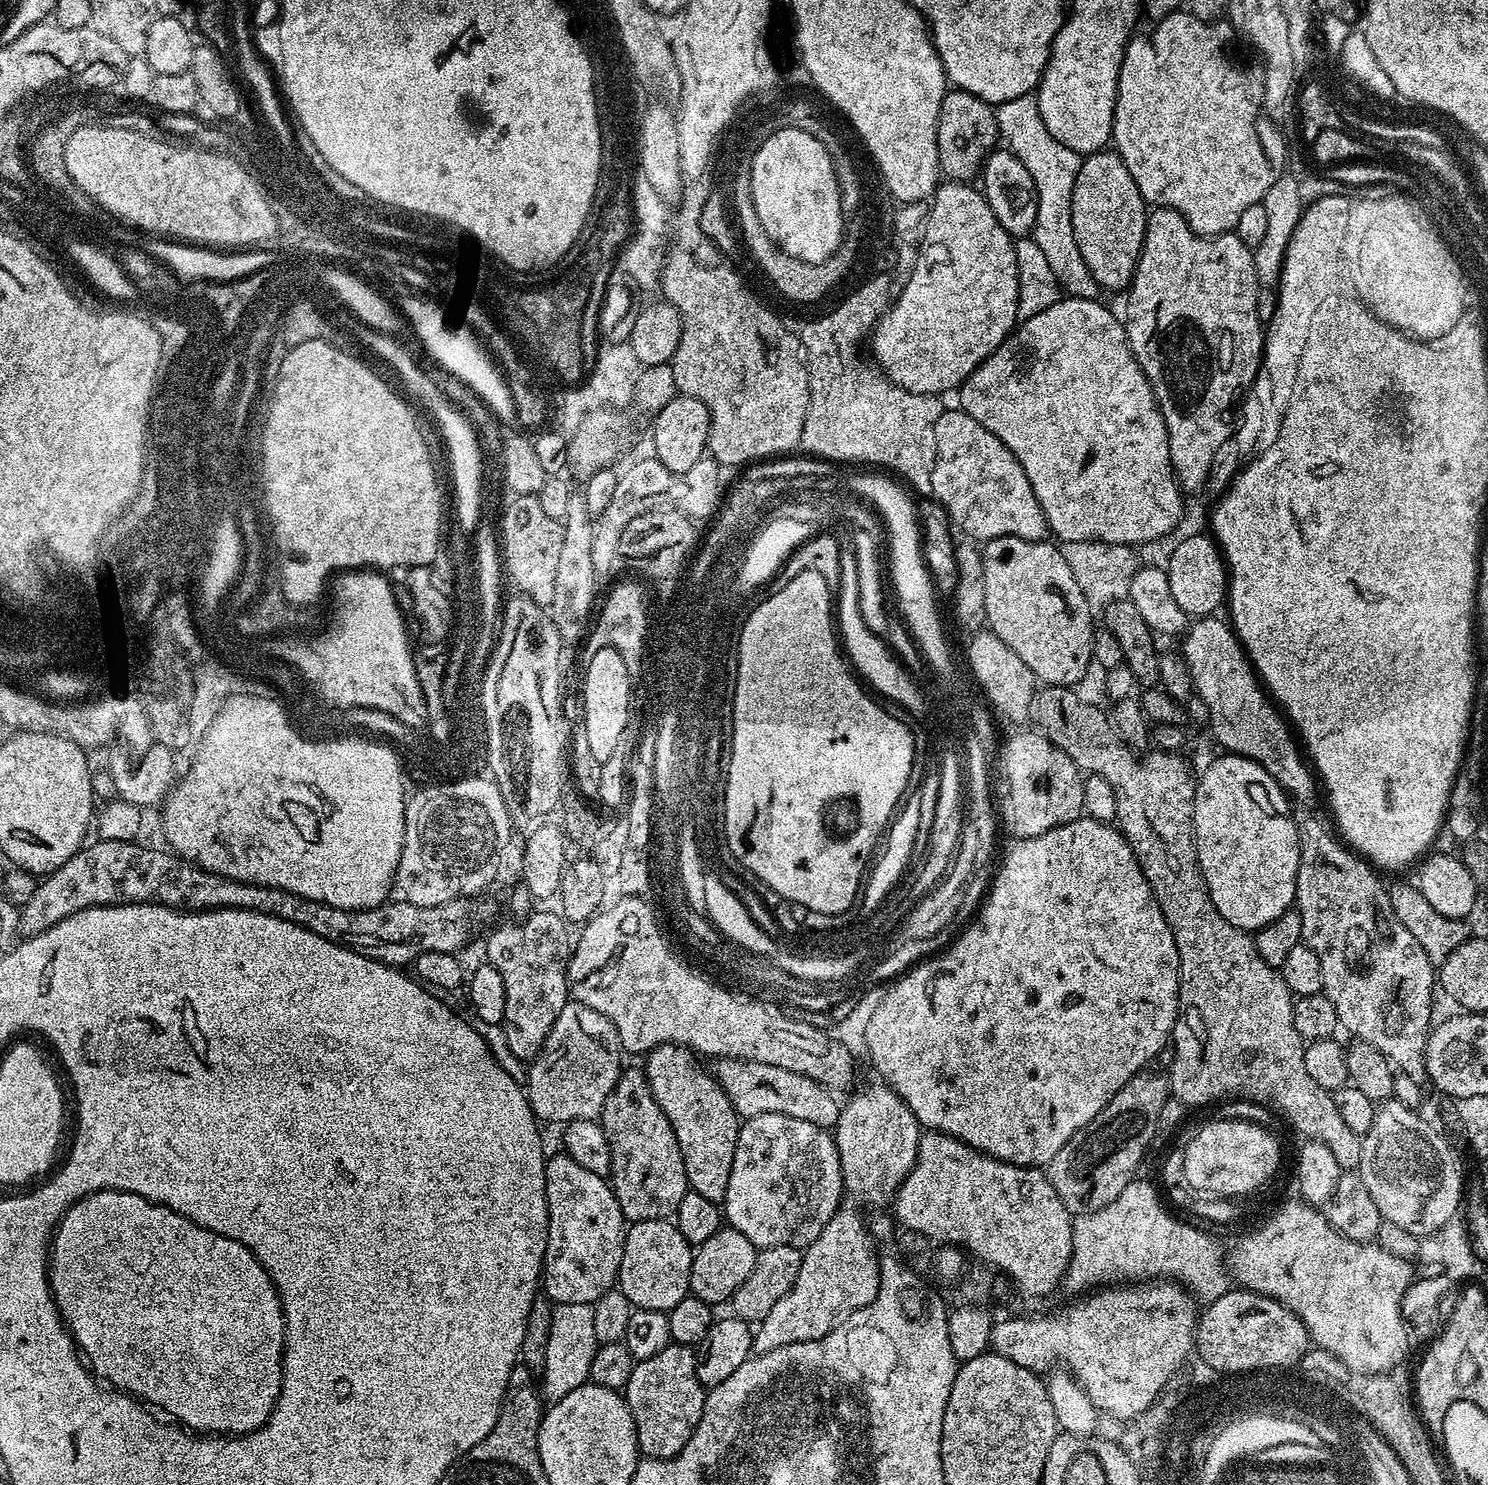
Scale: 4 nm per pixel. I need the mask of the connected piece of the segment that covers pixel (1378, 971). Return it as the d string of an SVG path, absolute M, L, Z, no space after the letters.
M1300 810L1300 813L1295 813L1294 816L1296 829L1298 830L1298 850L1300 851L1294 911L1301 916L1301 941L1306 946L1310 946L1310 950L1314 950L1314 954L1318 954L1318 963L1322 966L1322 986L1324 987L1322 995L1330 998L1330 1002L1334 1002L1334 1010L1336 1011L1339 1027L1343 1031L1345 1028L1350 1034L1349 1037L1362 1042L1370 1042L1370 1046L1375 1046L1376 1049L1382 1050L1382 1054L1390 1061L1393 1069L1408 1075L1421 1086L1427 1085L1429 1078L1426 1070L1426 1046L1428 1045L1428 1034L1430 1031L1430 1023L1428 1024L1428 1022L1432 1018L1432 987L1435 989L1438 984L1437 969L1430 962L1426 950L1422 950L1422 946L1418 946L1418 941L1414 939L1414 934L1410 934L1410 930L1406 930L1406 926L1402 926L1402 922L1398 922L1398 914L1394 914L1394 906L1390 906L1390 898L1388 897L1385 881L1380 881L1381 873L1365 857L1353 851L1347 843L1337 839L1331 827L1328 829L1314 813L1308 811L1312 810Z

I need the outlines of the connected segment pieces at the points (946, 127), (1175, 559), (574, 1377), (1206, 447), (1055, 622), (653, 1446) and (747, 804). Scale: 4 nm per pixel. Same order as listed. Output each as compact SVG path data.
M959 90L945 91L936 133L940 171L952 182L968 182L979 177L984 159L994 151L1001 139L995 107L987 104L985 100L979 100L974 94Z
M1197 534L1180 538L1172 553L1168 556L1168 564L1166 563L1168 581L1170 582L1170 594L1174 594L1174 602L1178 602L1178 606L1182 606L1182 610L1190 618L1208 618L1213 614L1219 613L1216 611L1223 604L1225 607L1228 594L1228 569L1220 551L1220 546L1211 535L1204 535L1208 534Z
M558 1304L551 1309L552 1317L548 1320L548 1341L544 1344L544 1384L542 1380L542 1396L545 1401L555 1402L566 1398L570 1390L578 1390L578 1386L586 1383L586 1373L590 1370L590 1362L594 1362L597 1350L594 1334L594 1310L590 1304Z
M1153 207L1148 213L1148 225L1144 235L1144 245L1140 251L1140 257L1136 259L1136 273L1132 276L1132 282L1126 289L1128 295L1128 313L1123 313L1122 323L1124 332L1128 336L1128 345L1146 378L1152 387L1154 398L1160 407L1162 418L1166 422L1166 434L1170 446L1170 458L1172 468L1176 472L1176 479L1185 493L1196 492L1208 480L1208 471L1220 452L1220 447L1234 436L1234 416L1232 411L1237 411L1238 405L1248 395L1248 390L1256 380L1260 372L1260 362L1264 359L1264 341L1266 339L1265 325L1258 318L1258 294L1260 283L1258 274L1254 270L1253 249L1248 248L1235 234L1222 236L1199 236L1191 226L1173 208Z
M999 536L983 545L982 570L986 582L987 627L1026 666L1041 685L1053 688L1072 688L1093 667L1092 658L1092 616L1094 609L1086 602L1086 594L1078 590L1070 566L1066 566L1063 551L1055 543L1044 540L1023 540L1013 536Z
M673 1342L666 1346L666 1350L654 1354L654 1358L635 1361L630 1382L623 1388L622 1395L627 1400L628 1409L634 1418L641 1457L649 1460L668 1460L674 1454L678 1454L678 1450L682 1450L682 1446L690 1442L690 1434L694 1434L704 1409L706 1388L696 1373L695 1351L689 1345Z
M803 570L797 577L790 578L782 590L765 595L749 611L748 621L744 623L740 635L736 692L733 695L731 752L728 753L725 782L725 826L722 840L723 843L728 843L733 858L737 860L733 861L747 875L759 881L769 893L775 894L781 901L789 900L792 904L801 904L801 909L820 912L822 915L840 915L855 902L862 889L862 884L856 876L864 864L866 850L873 848L878 834L882 834L882 824L888 817L888 807L896 800L896 795L907 790L912 759L915 756L913 729L904 720L905 725L898 717L891 716L882 705L875 704L864 690L866 691L865 685L850 671L838 647L838 632L834 627L834 592L828 588L826 579L822 578L821 574L815 573L814 570Z

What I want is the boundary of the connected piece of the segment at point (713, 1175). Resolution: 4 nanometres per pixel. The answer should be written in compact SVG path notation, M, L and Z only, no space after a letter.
M659 1044L647 1053L645 1060L648 1061L642 1064L642 1071L648 1080L648 1089L672 1123L674 1138L678 1138L682 1150L689 1189L702 1194L702 1198L723 1201L730 1182L730 1170L734 1166L741 1116L734 1110L730 1098L726 1098L715 1075L711 1071L704 1072L697 1053L691 1048L683 1048L680 1044Z

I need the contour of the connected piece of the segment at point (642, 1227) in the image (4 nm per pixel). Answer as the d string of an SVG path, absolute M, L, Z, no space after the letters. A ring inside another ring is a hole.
M671 1219L637 1220L627 1225L624 1233L622 1266L618 1287L632 1303L633 1309L645 1308L669 1312L682 1298L690 1295L690 1266L693 1245L678 1231Z

